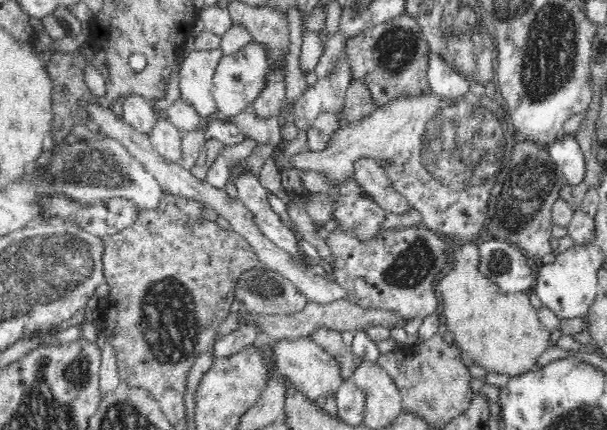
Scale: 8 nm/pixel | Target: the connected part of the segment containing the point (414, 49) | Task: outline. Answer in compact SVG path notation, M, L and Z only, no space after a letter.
M406 12L350 37L344 51L351 66L351 76L364 81L377 108L384 107L394 98L430 90L427 72L431 50L418 23Z

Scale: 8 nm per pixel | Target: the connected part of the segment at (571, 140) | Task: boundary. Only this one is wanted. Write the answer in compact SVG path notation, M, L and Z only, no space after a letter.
M562 134L556 141L548 144L547 150L554 164L564 174L566 184L573 187L586 180L585 156L575 137Z

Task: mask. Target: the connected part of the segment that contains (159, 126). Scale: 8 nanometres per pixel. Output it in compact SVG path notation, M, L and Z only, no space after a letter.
M167 118L158 120L148 135L152 146L162 158L173 164L179 162L182 132Z

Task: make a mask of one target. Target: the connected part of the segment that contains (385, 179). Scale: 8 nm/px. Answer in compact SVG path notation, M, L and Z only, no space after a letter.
M360 158L354 164L354 179L384 210L394 214L404 214L410 210L406 198L391 187L389 176L373 158Z

